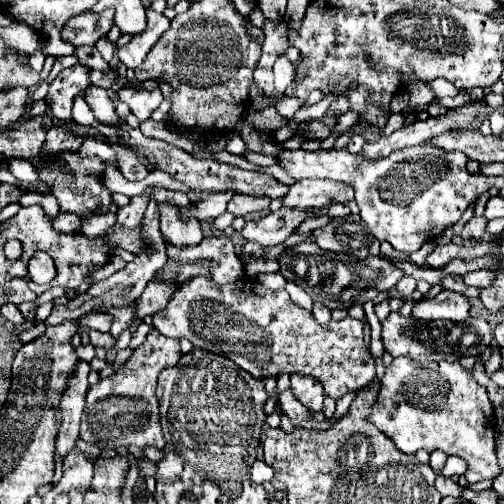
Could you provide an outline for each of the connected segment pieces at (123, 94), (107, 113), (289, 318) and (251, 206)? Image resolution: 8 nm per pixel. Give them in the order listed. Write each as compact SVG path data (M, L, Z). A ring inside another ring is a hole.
M121 89L117 93L117 97L121 101L125 101L131 109L131 113L141 119L147 121L151 117L151 113L161 105L163 101L163 93L157 91L137 91L137 89Z
M90 85L85 90L85 100L89 107L93 109L95 117L103 123L103 125L109 125L113 127L115 125L115 119L117 119L117 113L115 110L113 101L107 94L106 90L101 87Z
M193 277L177 287L163 311L153 315L153 325L165 337L185 337L197 349L229 357L235 365L259 379L281 373L311 375L323 383L325 393L333 399L363 389L375 377L375 361L363 341L363 321L347 317L343 321L333 321L333 327L321 325L305 309L297 307L285 289L269 291L257 279L241 279L227 285L227 289L229 295L225 287L215 285L207 277ZM205 291L207 297L217 303L217 315L223 317L197 317L205 315L205 309L215 309L199 305Z
M233 195L233 199L229 201L227 209L235 215L235 217L243 217L245 213L251 211L261 211L267 209L271 203L269 197L255 197L255 195Z

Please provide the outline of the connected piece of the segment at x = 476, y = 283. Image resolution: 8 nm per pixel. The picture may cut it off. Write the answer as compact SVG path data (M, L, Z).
M487 269L471 271L471 273L463 275L465 283L467 283L467 285L471 285L471 287L489 287L494 277L495 271Z

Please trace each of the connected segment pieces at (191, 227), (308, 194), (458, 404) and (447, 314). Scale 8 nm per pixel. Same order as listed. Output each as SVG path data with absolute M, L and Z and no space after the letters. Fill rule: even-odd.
M161 205L161 233L171 245L195 245L203 239L203 231L197 219L181 219L179 207Z
M303 179L291 185L289 193L283 197L283 207L291 209L321 209L333 203L345 203L355 211L355 199L351 185L333 183L329 179Z
M395 357L381 379L381 391L373 407L373 413L369 415L369 421L389 439L393 439L397 449L407 455L415 453L417 449L427 449L429 453L441 449L447 455L459 455L467 463L465 477L469 483L495 479L501 473L495 449L495 415L487 389L475 381L473 369L465 369L459 361L441 361L429 367L421 367L419 363L415 363L413 367L409 367L407 357Z
M441 291L433 299L423 297L421 301L415 301L411 317L421 323L431 323L437 319L461 323L469 317L469 299L453 291Z

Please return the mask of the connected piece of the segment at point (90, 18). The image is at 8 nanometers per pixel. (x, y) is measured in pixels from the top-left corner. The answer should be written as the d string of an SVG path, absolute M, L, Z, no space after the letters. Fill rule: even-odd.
M105 9L101 13L81 13L67 21L67 27L63 29L63 39L79 45L95 45L97 39L105 37L107 31L113 27L113 13L111 9Z

